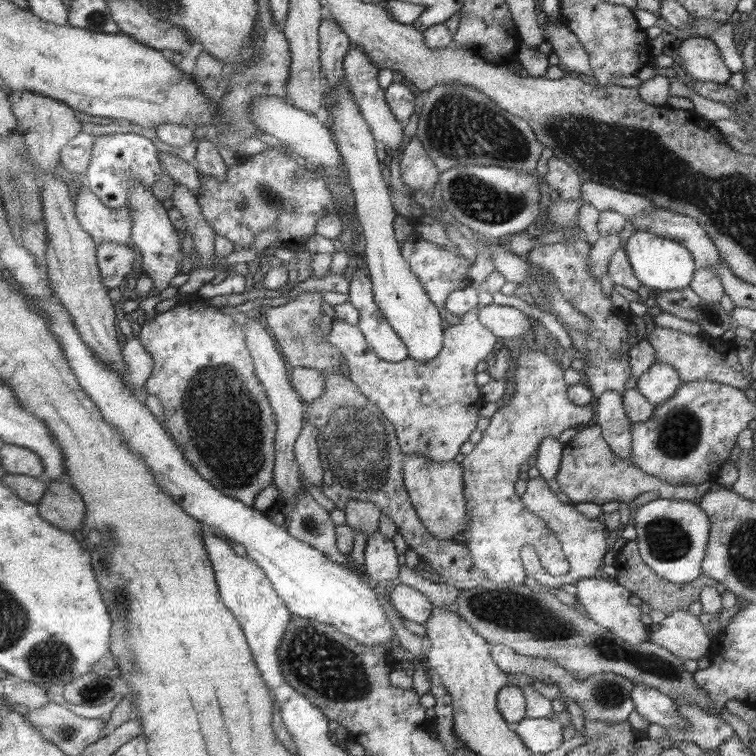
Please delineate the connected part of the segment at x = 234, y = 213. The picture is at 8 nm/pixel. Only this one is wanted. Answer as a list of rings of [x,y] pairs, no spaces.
[[[267,148],[247,158],[239,158],[237,164],[226,166],[224,181],[217,180],[207,173],[198,173],[200,193],[196,199],[199,201],[204,219],[208,221],[214,234],[224,236],[239,250],[252,246],[253,236],[260,234],[262,230],[274,228],[276,237],[262,248],[257,256],[257,260],[262,260],[277,248],[288,248],[296,252],[302,249],[305,242],[316,233],[317,216],[321,220],[324,216],[333,214],[335,200],[325,188],[323,175],[324,173],[318,169],[309,168],[299,160],[280,154],[274,148]]]

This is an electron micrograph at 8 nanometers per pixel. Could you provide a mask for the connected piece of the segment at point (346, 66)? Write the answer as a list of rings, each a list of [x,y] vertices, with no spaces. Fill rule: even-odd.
[[[350,48],[344,56],[342,61],[343,79],[347,83],[349,92],[352,93],[352,99],[355,101],[357,108],[359,108],[360,115],[368,124],[369,133],[372,134],[373,139],[381,142],[385,148],[387,156],[395,156],[399,152],[399,145],[403,140],[403,123],[397,120],[389,104],[384,99],[384,90],[379,87],[377,83],[377,68],[373,67],[373,62],[361,53],[359,49]]]

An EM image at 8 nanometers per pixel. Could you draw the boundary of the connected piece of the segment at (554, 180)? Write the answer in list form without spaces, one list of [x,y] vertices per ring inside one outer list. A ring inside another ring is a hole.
[[[551,156],[547,161],[547,174],[543,176],[548,188],[554,190],[560,200],[580,199],[582,178],[571,170],[565,162]]]

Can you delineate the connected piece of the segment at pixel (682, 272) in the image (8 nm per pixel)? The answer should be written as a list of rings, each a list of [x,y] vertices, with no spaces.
[[[633,231],[622,246],[626,253],[630,267],[633,269],[634,275],[641,286],[647,287],[649,290],[681,290],[687,288],[692,283],[692,274],[696,271],[695,261],[692,259],[692,253],[688,251],[680,242],[669,240],[666,237],[657,236],[649,231]]]

